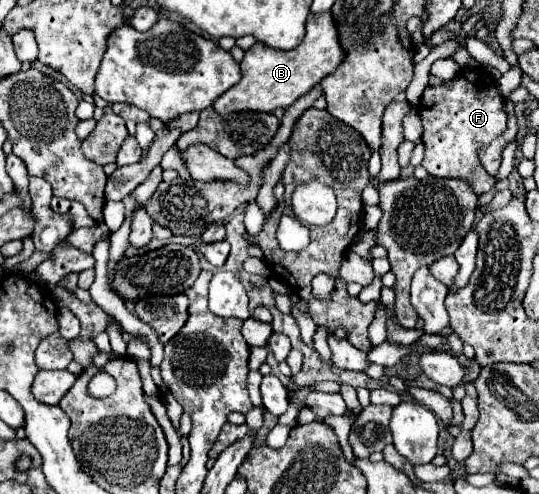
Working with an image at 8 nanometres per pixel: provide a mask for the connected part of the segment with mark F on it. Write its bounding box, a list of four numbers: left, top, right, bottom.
[419,67,507,197]

